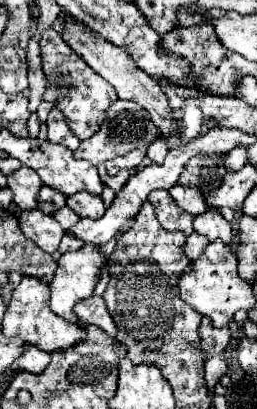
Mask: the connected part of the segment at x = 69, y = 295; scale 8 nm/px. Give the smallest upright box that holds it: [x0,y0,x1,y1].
[50,244,106,322]

